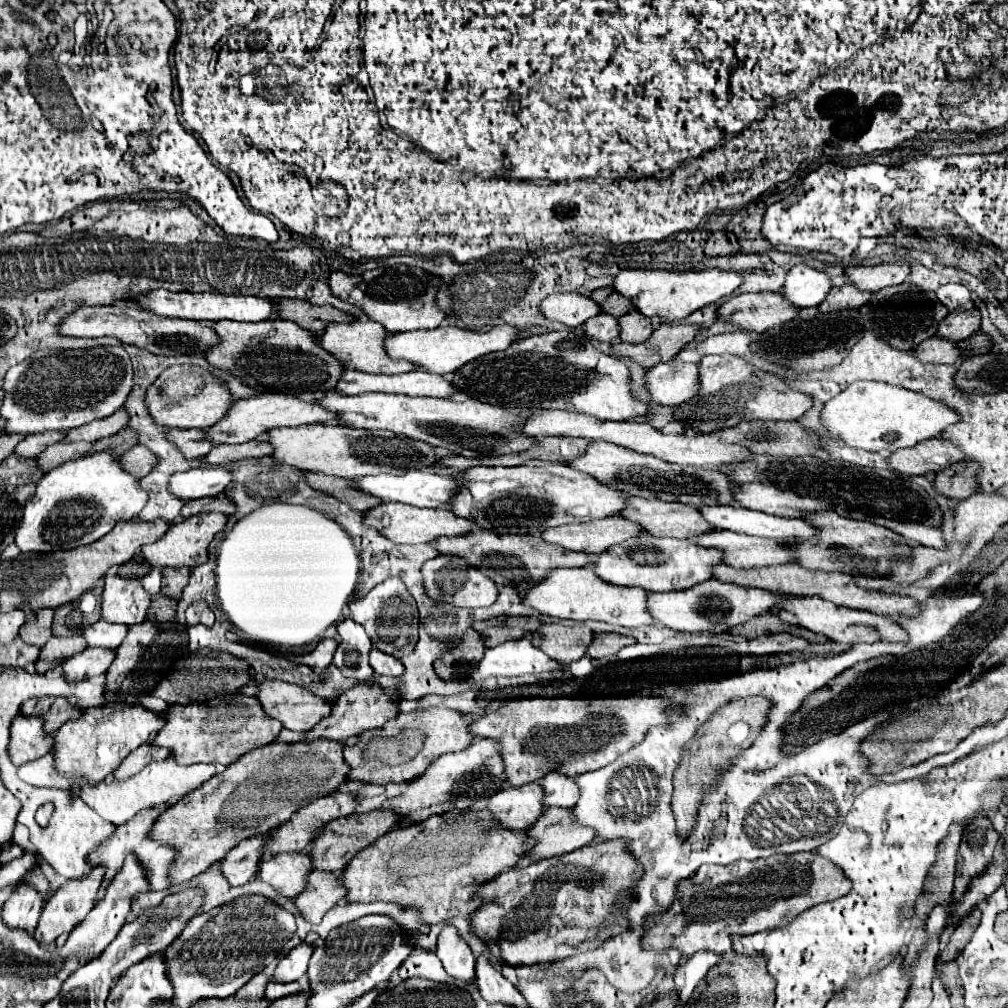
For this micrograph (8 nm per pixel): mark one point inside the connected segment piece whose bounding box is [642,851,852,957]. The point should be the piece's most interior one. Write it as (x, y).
(745, 897)

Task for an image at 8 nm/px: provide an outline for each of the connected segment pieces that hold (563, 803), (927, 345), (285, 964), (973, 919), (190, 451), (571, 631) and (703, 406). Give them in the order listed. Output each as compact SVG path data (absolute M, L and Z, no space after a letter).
M552 771L540 783L546 789L546 807L574 807L580 799L580 787L574 777Z
M930 337L922 341L914 353L918 353L920 361L934 361L934 363L956 363L960 359L960 351L954 341L944 337Z
M300 943L298 947L294 947L288 955L284 955L274 971L274 981L276 983L288 983L288 981L298 981L304 977L306 969L308 969L308 961L314 953L312 945Z
M976 909L972 915L970 915L970 921L964 921L962 925L958 925L958 929L952 933L944 953L942 953L942 961L952 961L954 957L958 957L958 953L964 949L964 945L970 941L972 933L976 931L976 927L980 925L980 911Z
M170 429L168 437L182 449L182 453L190 459L202 459L208 455L208 451L214 447L212 441L204 439L204 429Z
M542 625L532 633L532 645L562 665L578 661L586 653L590 641L592 631L580 629L576 633L576 625Z
M706 355L700 361L700 391L694 401L676 407L676 417L686 421L694 431L714 431L738 421L764 419L764 421L792 421L802 417L814 405L812 397L790 389L790 385L768 373L768 383L760 381L754 365L736 355Z

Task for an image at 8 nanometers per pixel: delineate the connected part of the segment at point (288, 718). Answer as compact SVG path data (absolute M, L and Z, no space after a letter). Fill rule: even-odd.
M264 679L258 699L270 717L282 721L286 729L310 731L332 711L332 701L310 693L306 687Z

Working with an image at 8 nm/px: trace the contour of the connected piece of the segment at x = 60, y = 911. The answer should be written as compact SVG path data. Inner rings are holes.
M96 865L86 877L82 877L78 881L68 881L66 885L62 885L56 891L56 895L52 899L46 901L44 911L40 915L40 921L38 921L38 927L36 927L36 933L34 933L36 941L40 941L40 945L50 945L52 941L56 941L58 935L70 933L94 909L94 899L98 895L100 885L102 885L104 873L106 873L106 867L104 865Z

